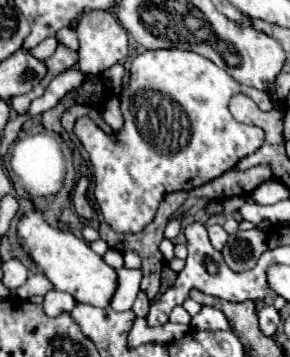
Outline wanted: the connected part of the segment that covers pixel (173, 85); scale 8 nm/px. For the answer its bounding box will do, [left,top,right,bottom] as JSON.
[74,50,272,234]

